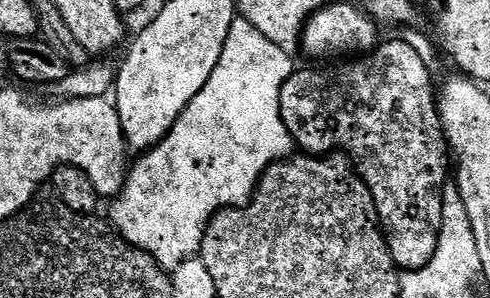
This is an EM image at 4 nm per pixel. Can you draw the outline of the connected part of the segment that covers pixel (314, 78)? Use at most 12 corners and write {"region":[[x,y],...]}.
{"region":[[399,38],[299,67],[280,114],[369,186],[399,269],[436,250],[448,145]]}

